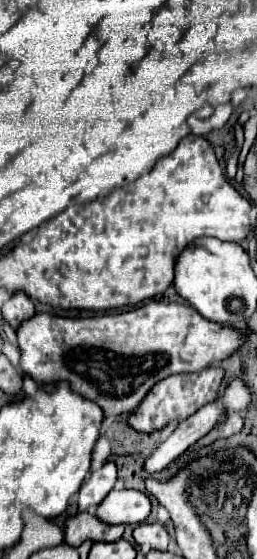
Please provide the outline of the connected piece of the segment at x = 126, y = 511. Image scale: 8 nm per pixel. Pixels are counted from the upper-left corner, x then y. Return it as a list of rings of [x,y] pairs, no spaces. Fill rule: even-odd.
[[[135,489],[111,491],[105,501],[97,507],[97,517],[105,523],[123,523],[123,525],[141,525],[147,521],[151,501],[145,493]]]

